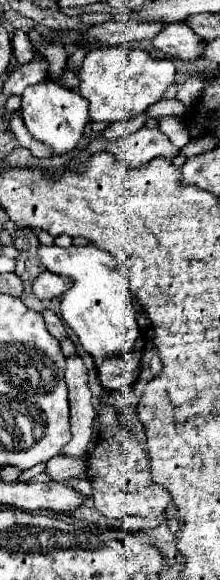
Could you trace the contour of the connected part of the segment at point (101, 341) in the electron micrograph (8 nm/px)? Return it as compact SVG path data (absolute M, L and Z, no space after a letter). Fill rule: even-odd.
M92 244L70 248L40 246L38 256L46 270L74 280L74 286L62 296L60 312L62 320L76 332L82 348L94 360L124 356L136 350L140 330L130 294L128 268L124 264L118 264L112 254Z

